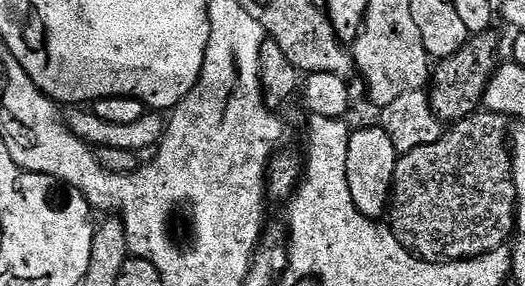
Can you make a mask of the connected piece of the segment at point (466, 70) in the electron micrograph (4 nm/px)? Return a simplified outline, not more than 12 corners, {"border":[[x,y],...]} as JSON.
{"border":[[474,34],[432,73],[428,99],[440,122],[478,112],[500,34]]}

